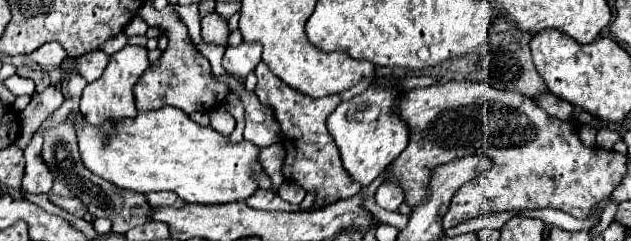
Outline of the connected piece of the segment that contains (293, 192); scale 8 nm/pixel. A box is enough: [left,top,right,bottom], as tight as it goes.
[277,180,305,204]

